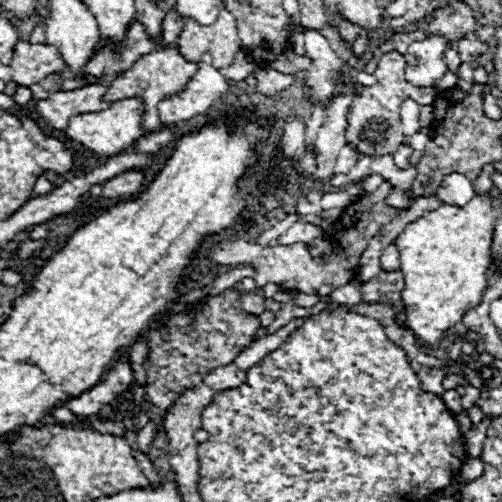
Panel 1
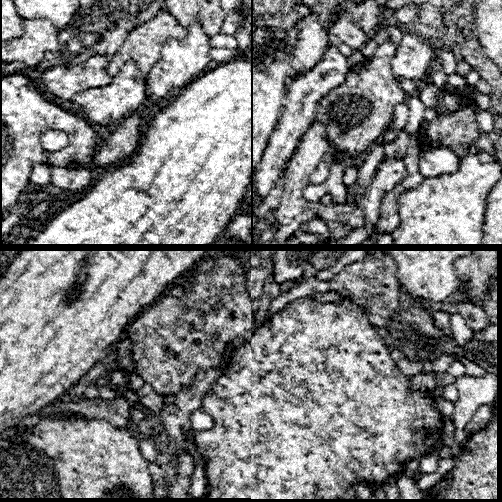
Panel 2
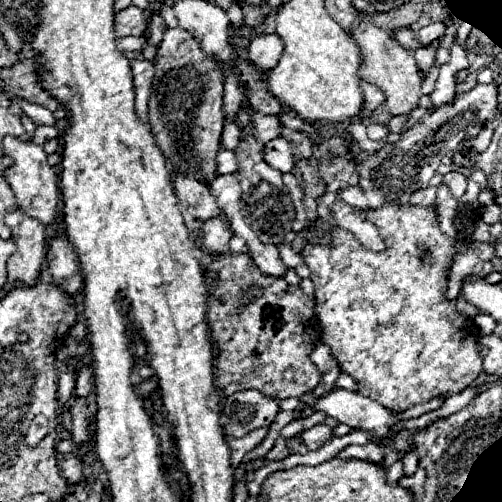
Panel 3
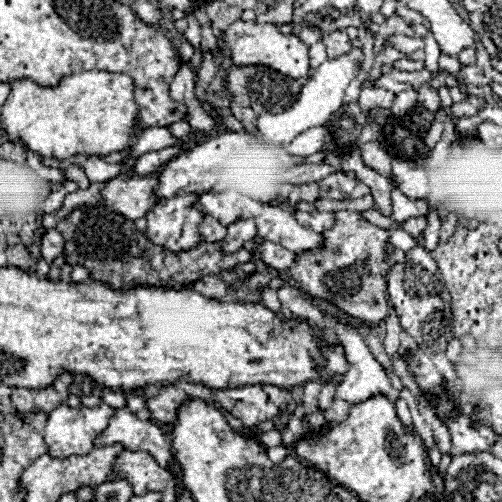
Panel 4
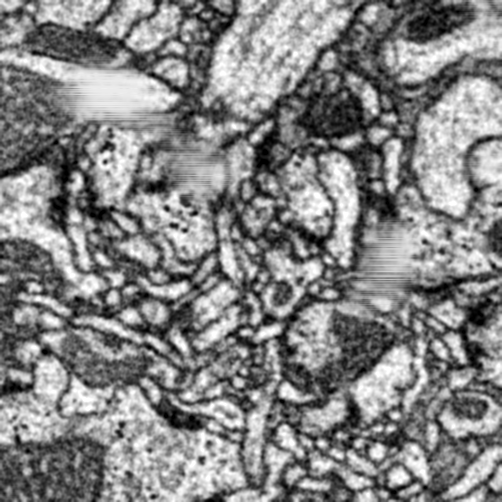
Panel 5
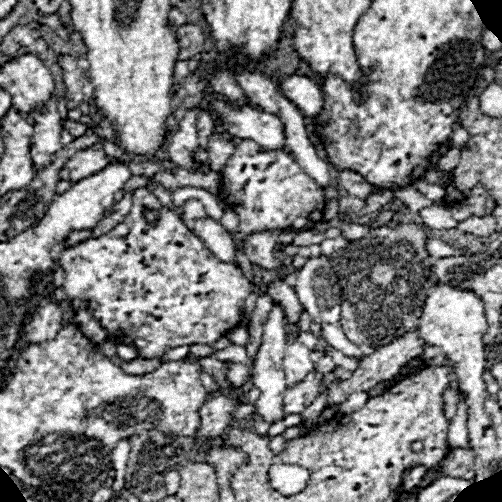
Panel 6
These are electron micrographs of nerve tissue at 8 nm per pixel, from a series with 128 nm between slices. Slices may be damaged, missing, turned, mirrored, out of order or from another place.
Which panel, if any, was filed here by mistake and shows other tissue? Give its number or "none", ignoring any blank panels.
none

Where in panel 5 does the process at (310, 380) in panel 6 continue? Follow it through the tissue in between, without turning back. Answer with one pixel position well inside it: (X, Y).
(96, 368)

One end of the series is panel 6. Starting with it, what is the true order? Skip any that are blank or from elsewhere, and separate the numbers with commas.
6, 5, 4, 3, 2, 1

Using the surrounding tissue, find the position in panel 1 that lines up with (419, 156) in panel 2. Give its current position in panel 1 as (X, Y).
(427, 180)

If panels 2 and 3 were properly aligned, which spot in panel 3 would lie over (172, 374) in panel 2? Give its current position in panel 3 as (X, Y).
(286, 382)

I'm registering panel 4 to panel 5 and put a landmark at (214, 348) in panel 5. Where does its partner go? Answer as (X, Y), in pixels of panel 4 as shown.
(361, 218)

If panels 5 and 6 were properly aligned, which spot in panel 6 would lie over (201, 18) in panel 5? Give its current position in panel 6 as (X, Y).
(73, 118)

